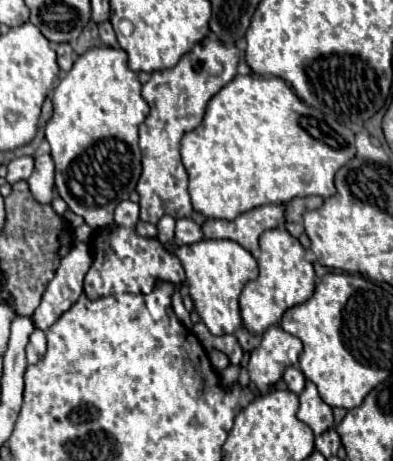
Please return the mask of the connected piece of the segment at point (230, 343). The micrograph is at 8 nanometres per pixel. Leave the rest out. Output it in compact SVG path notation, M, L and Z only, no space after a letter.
M199 322L199 324L193 326L193 334L199 338L199 342L203 344L205 350L219 350L219 352L227 354L227 358L229 358L229 362L231 362L233 366L239 366L239 364L241 364L243 350L241 350L241 346L237 344L237 338L235 338L235 336L231 336L231 334L213 336L203 322Z

